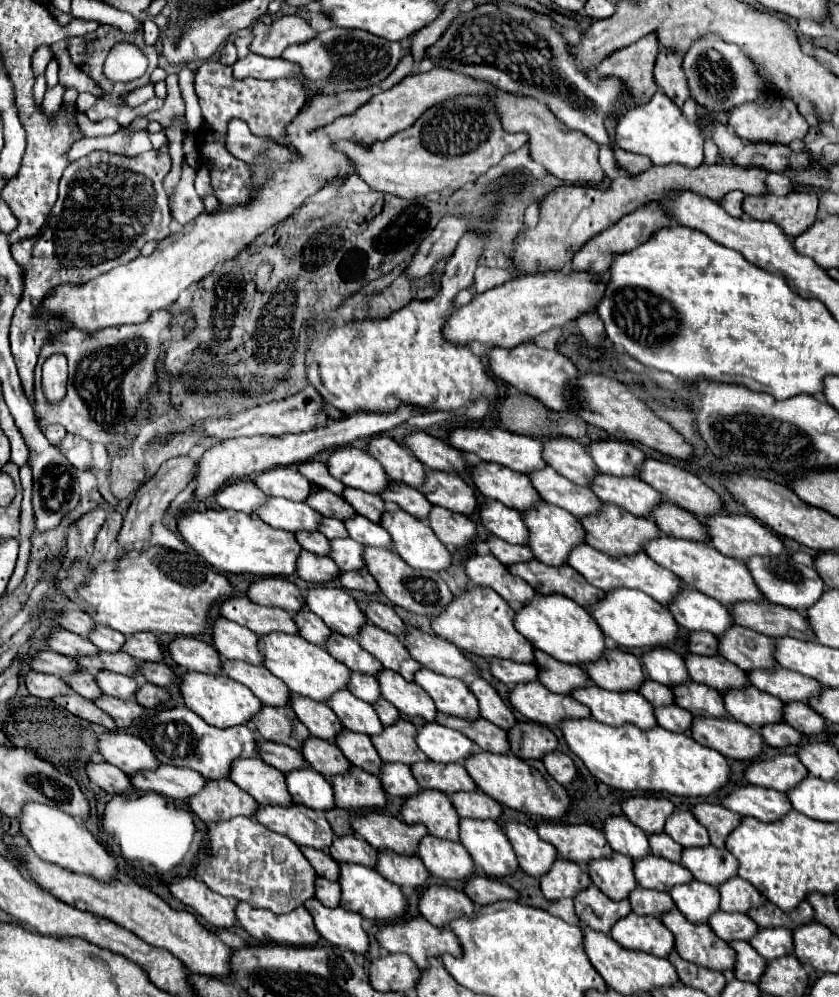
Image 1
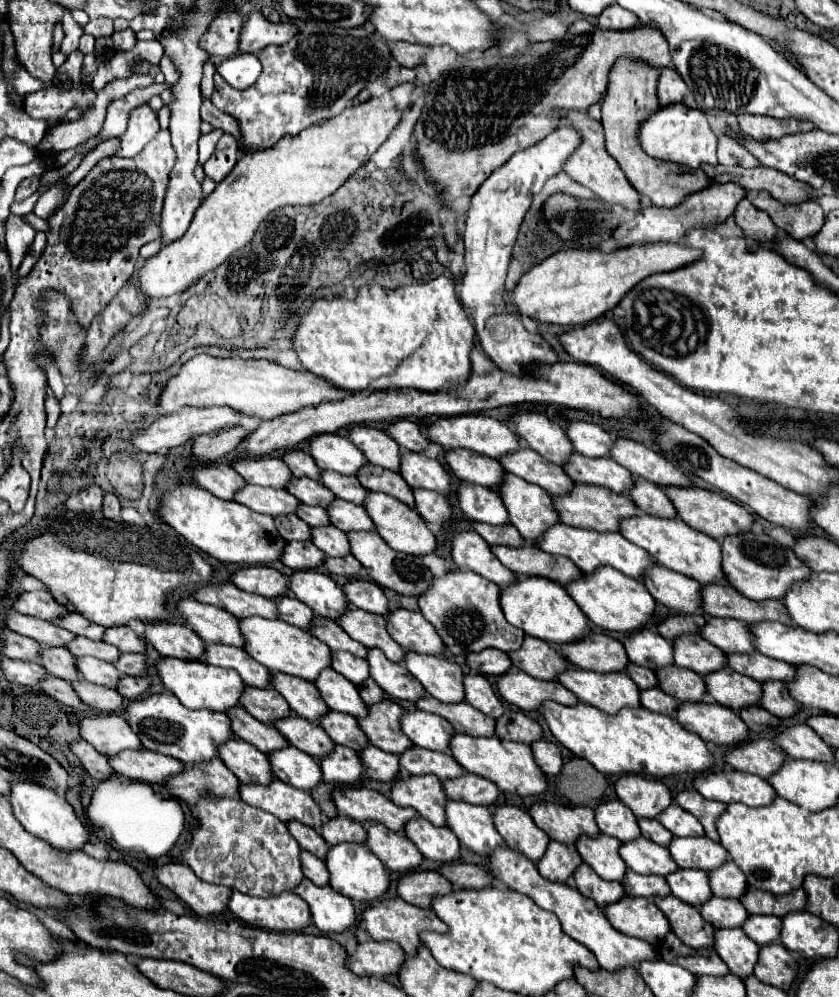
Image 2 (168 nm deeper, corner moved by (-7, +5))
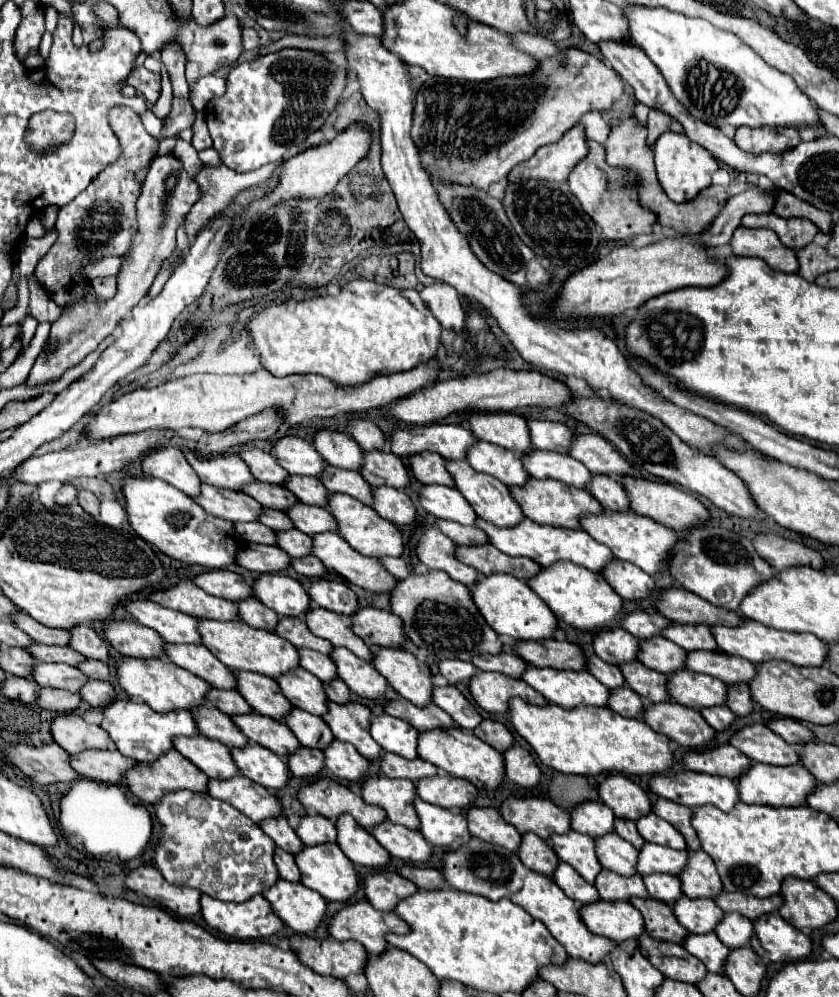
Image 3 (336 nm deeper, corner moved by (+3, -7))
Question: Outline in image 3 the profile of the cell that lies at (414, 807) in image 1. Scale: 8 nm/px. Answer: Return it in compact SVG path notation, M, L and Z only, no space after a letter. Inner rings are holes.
M367 777L363 781L361 797L369 805L377 805L385 809L391 823L399 823L409 829L421 827L421 821L413 805L413 801L417 799L417 789L413 781L389 779L389 777Z

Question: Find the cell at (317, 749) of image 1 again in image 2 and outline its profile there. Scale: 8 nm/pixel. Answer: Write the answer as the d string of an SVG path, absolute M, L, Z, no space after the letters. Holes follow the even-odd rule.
M289 715L279 721L273 721L273 727L287 739L289 745L293 745L317 759L321 759L335 747L335 743L331 741L331 737L327 737L323 727L315 725L313 721L303 719L299 715Z

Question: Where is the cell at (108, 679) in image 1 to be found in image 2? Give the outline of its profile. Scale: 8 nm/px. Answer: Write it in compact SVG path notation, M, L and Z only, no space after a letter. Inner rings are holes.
M75 657L75 667L79 669L81 677L89 683L105 687L117 687L119 683L119 671L113 667L113 663L95 657Z

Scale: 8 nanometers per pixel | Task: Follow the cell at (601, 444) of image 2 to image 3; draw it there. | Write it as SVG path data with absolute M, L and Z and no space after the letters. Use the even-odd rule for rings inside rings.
M529 421L529 431L533 437L533 445L537 449L545 451L557 451L557 453L569 453L569 447L573 443L573 429L569 429L563 423L555 421Z

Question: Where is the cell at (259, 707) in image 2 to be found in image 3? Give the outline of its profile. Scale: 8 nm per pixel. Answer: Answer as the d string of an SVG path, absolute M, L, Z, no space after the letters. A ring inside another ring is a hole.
M213 689L209 693L209 703L215 705L219 711L227 713L229 717L233 715L249 715L253 713L253 707L243 699L243 695L239 691L221 691L221 689Z

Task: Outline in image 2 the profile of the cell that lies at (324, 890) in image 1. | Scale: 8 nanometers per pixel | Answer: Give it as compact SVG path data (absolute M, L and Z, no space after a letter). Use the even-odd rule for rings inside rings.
M301 851L299 855L301 859L301 869L303 869L303 875L311 881L315 881L315 885L329 885L329 873L327 873L327 867L325 863L315 857L313 853L309 851Z

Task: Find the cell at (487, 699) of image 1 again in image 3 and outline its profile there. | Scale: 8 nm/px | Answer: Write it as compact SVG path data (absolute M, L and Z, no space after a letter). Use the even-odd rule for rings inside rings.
M455 685L435 687L433 703L439 705L443 711L447 711L461 729L475 729L483 721L473 703Z

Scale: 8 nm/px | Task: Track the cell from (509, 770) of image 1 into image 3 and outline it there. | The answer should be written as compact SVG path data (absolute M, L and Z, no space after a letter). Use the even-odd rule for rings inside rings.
M459 727L453 729L433 729L419 735L419 757L433 763L437 769L471 781L477 789L489 789L495 791L505 781L505 759L503 753L497 753L497 749L485 745L483 741L477 741L477 737L469 731L463 731Z

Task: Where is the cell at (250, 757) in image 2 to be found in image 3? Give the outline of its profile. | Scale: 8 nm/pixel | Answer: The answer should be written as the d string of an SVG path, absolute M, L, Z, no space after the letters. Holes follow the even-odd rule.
M177 737L177 751L187 757L191 763L195 763L201 771L205 771L211 779L231 779L239 775L239 767L235 765L235 759L223 743L217 743L213 739L201 737Z

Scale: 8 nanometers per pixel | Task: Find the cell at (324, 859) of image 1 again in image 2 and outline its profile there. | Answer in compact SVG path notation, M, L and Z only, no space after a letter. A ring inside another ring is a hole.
M289 821L289 823L287 823L287 829L289 829L289 833L295 837L295 841L299 843L301 849L311 851L311 853L317 855L319 859L325 859L329 845L323 841L323 837L321 837L313 827L303 825L301 821Z

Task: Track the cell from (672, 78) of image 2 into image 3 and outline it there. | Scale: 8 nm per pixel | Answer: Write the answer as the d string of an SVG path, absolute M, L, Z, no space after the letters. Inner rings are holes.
M651 109L651 111L649 111L649 119L647 119L647 129L649 129L647 141L653 143L653 141L655 141L661 133L665 133L665 131L681 133L681 131L683 131L683 125L681 125L677 119L673 119L671 115L667 115L667 113L659 111L659 109Z

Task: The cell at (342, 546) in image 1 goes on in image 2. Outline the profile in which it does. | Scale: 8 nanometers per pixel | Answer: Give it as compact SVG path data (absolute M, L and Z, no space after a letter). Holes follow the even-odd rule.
M327 525L323 529L311 529L311 541L317 545L327 557L343 557L349 553L349 541L347 535L341 529L335 529L333 525Z

